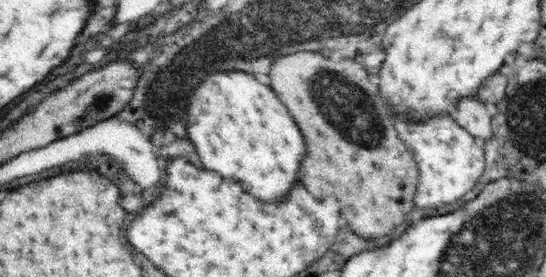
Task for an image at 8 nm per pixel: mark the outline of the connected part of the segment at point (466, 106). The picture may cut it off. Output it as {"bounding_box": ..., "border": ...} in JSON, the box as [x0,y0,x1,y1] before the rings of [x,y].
{"bounding_box":[450,97,492,142],"border":[[[464,97],[458,99],[456,110],[450,115],[470,135],[476,137],[480,142],[492,137],[491,117],[486,109],[485,103],[475,97]]]}

